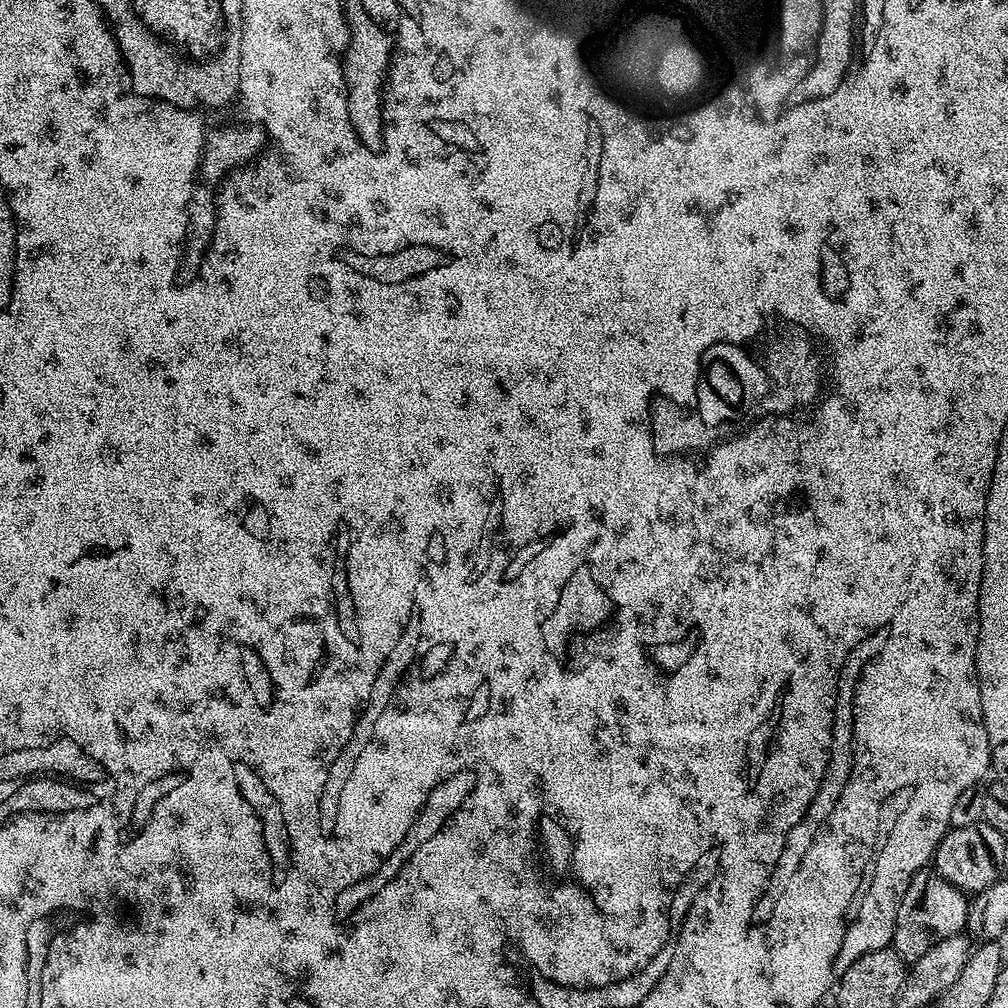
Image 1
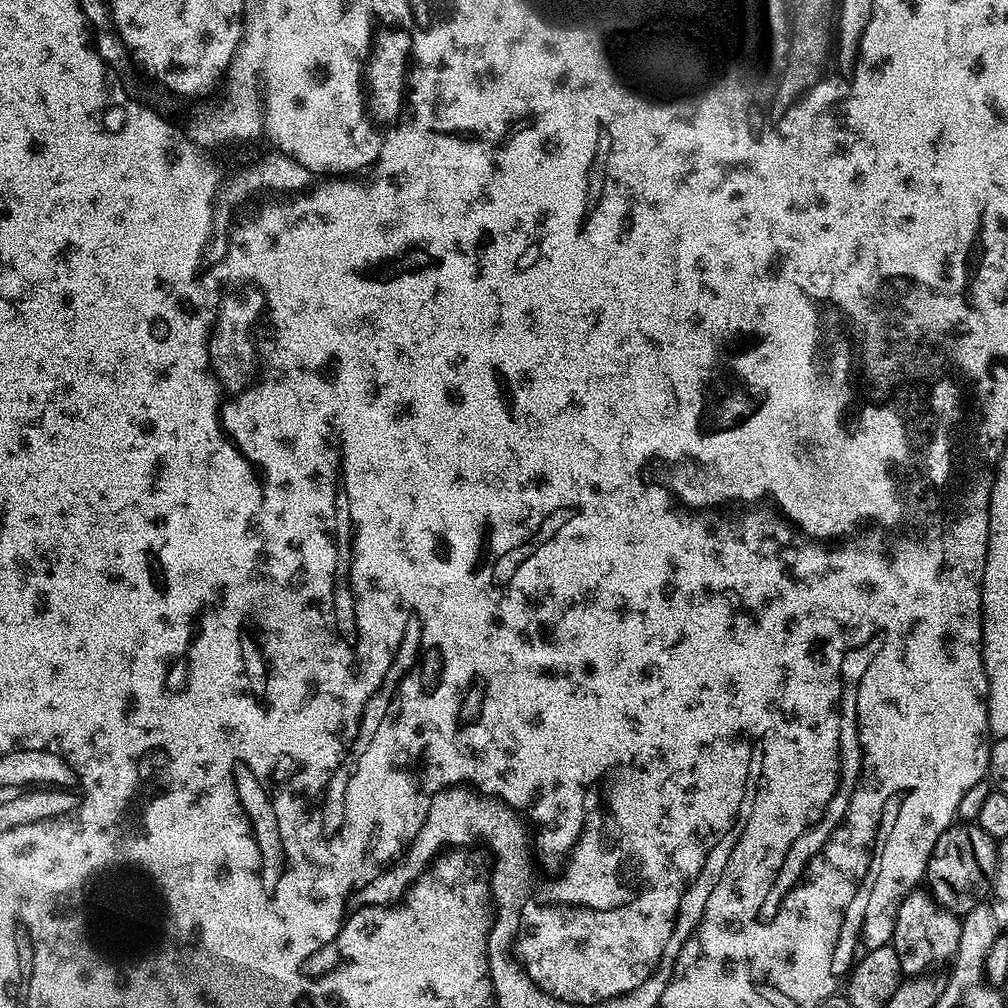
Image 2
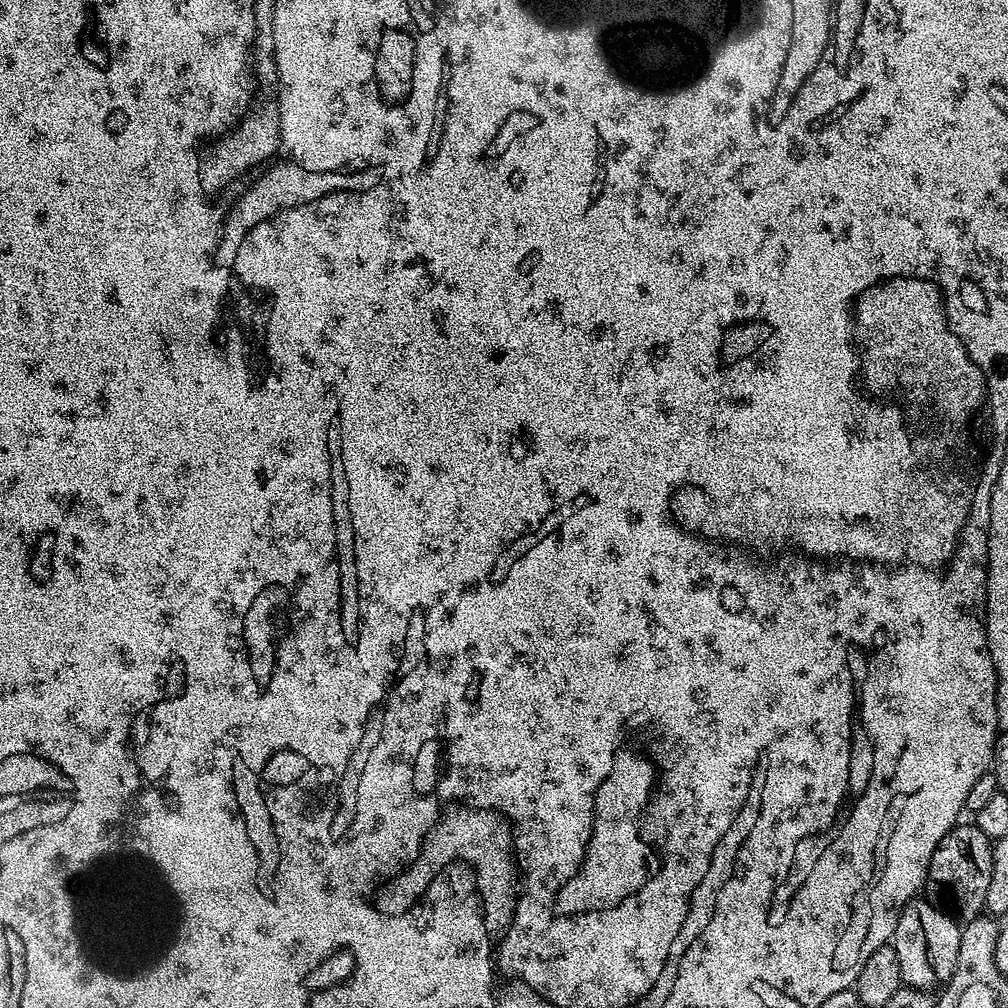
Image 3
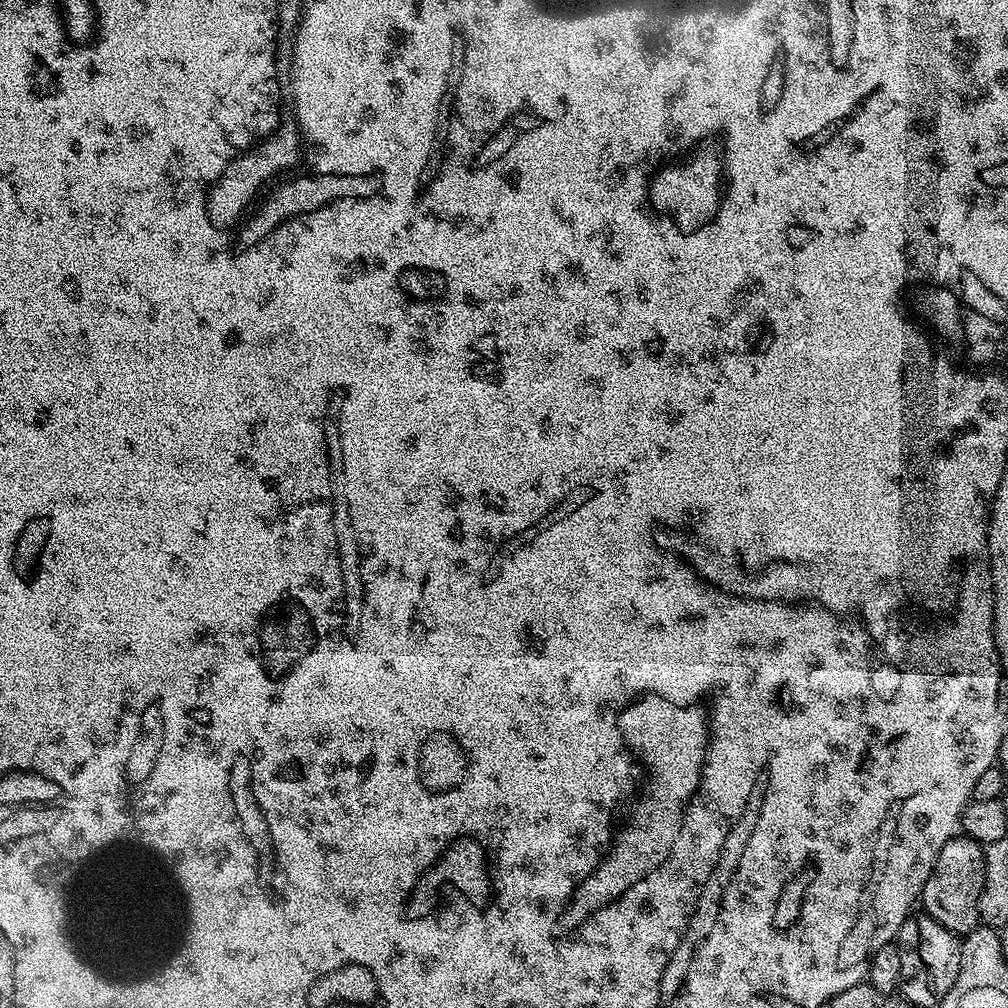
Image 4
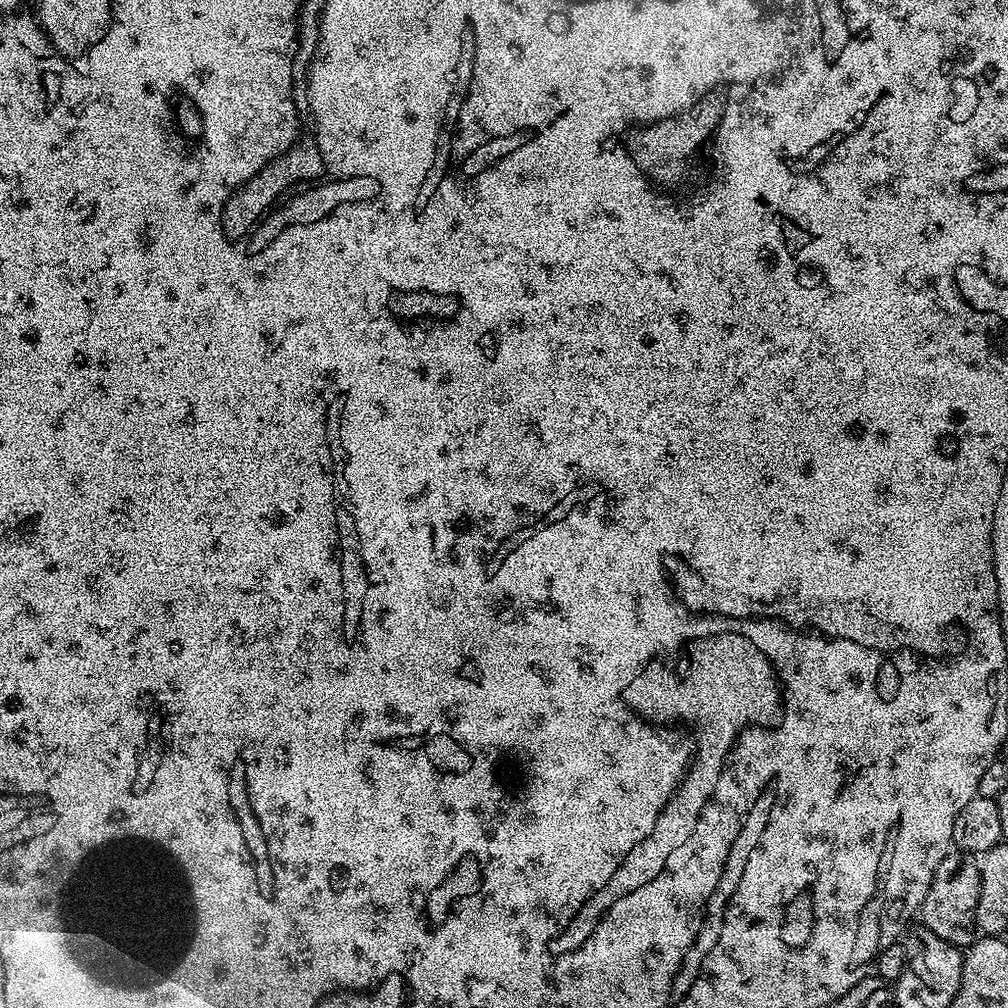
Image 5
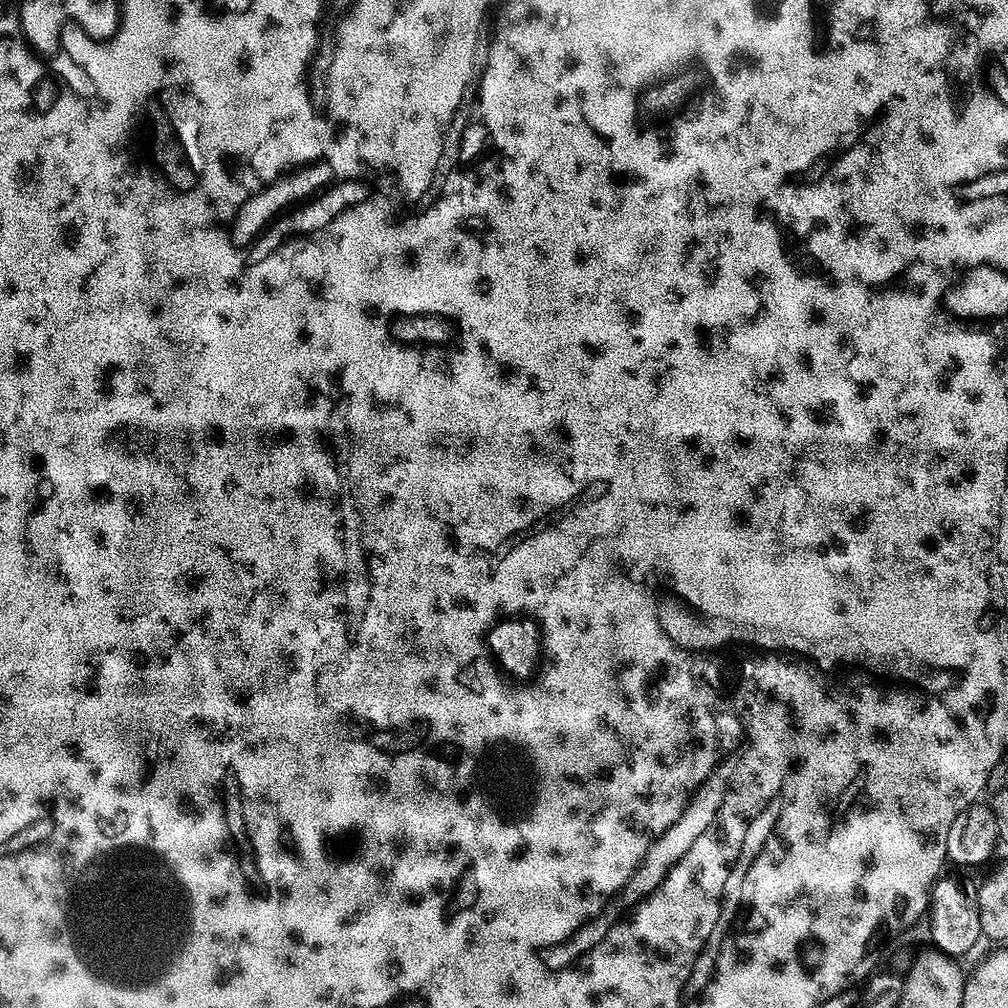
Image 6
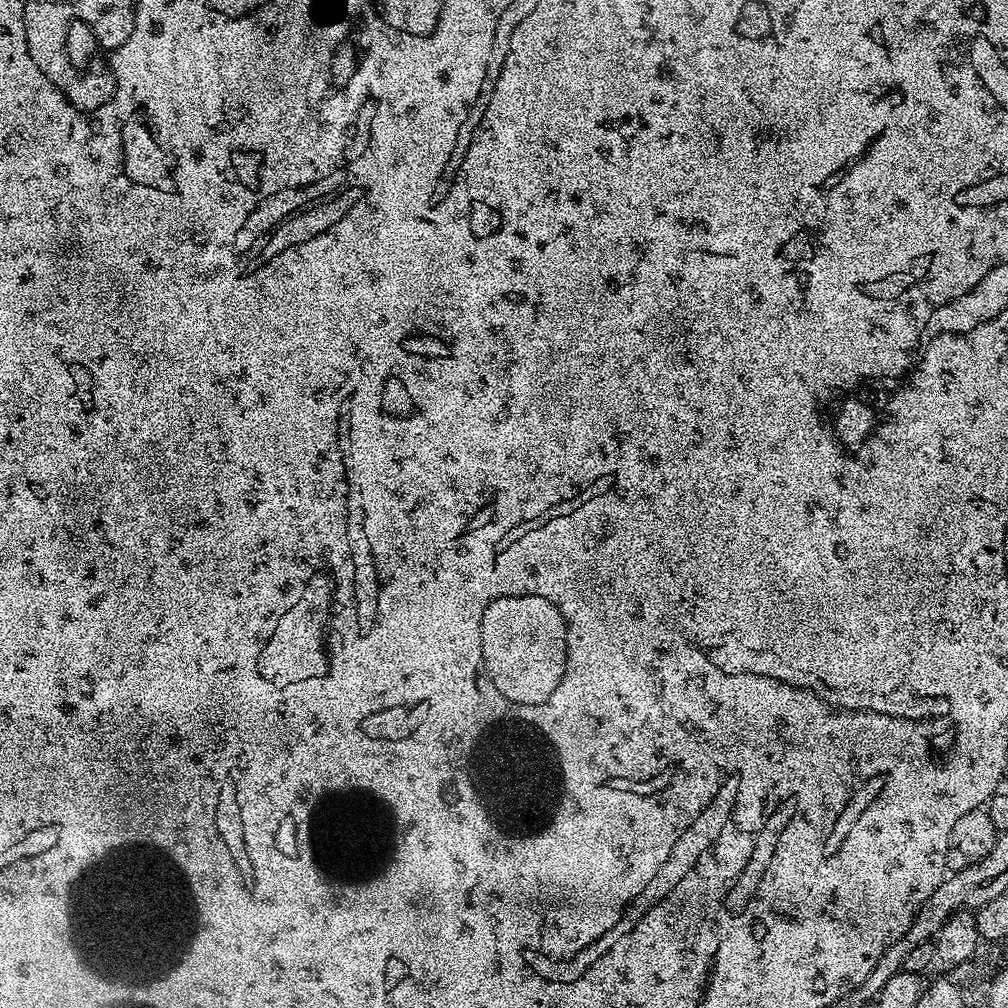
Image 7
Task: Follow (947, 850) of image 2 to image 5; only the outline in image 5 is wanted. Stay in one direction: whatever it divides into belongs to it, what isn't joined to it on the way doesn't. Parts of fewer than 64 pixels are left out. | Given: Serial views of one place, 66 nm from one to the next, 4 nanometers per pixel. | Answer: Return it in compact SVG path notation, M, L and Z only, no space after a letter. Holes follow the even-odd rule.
M959 850L949 851L942 858L938 870L934 870L934 878L930 882L930 890L926 890L926 898L918 913L923 927L929 928L938 938L950 942L955 948L967 949L969 944L977 940L976 911L980 894L979 868L971 855Z

